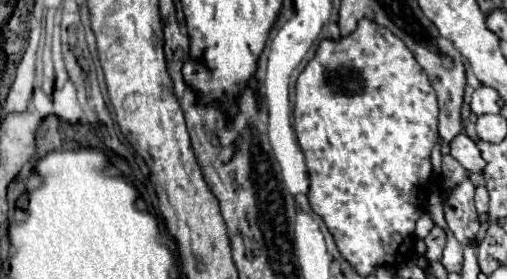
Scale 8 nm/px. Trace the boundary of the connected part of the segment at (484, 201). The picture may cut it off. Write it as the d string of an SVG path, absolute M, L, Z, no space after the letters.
M486 186L476 188L476 210L478 210L478 214L488 212L488 190L486 190Z

